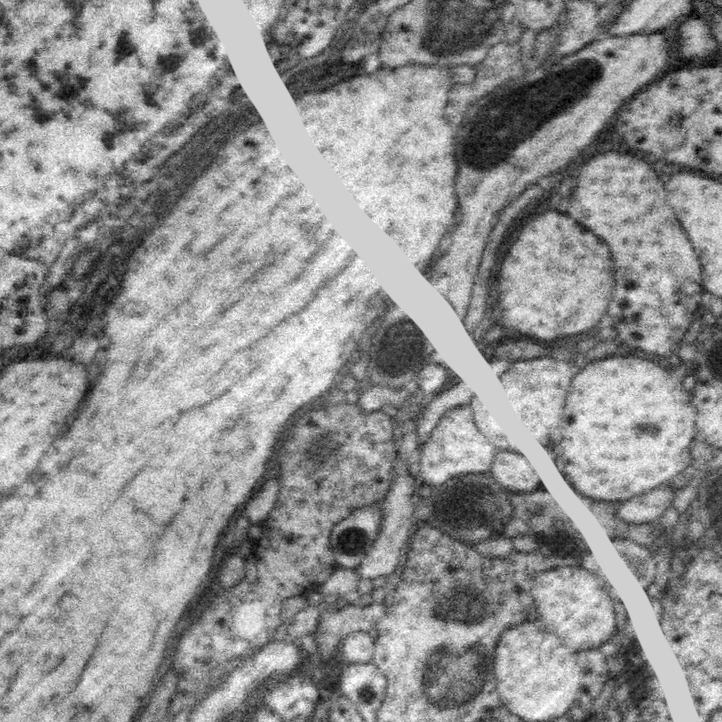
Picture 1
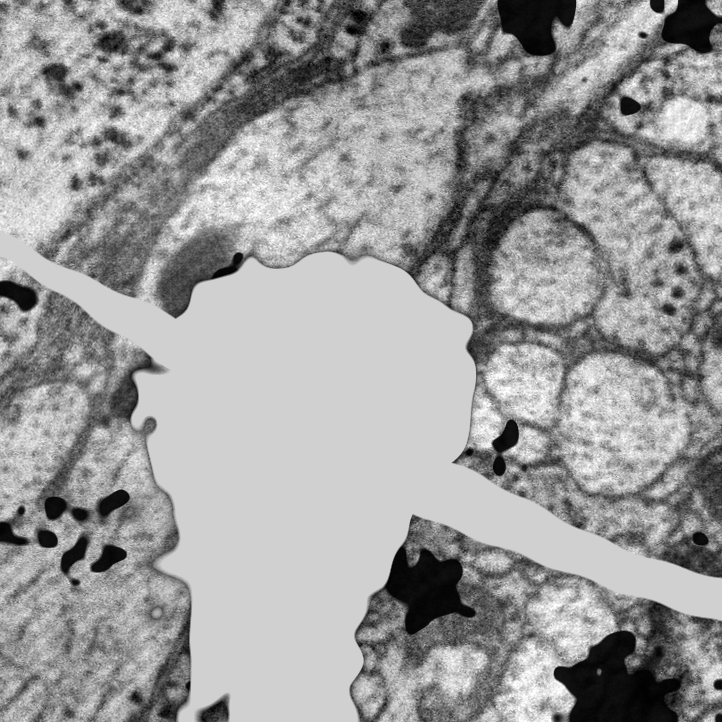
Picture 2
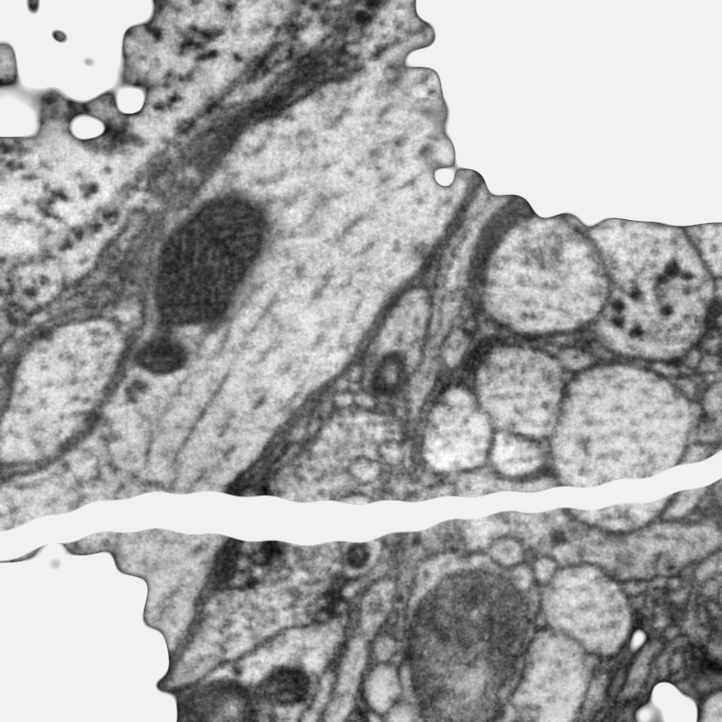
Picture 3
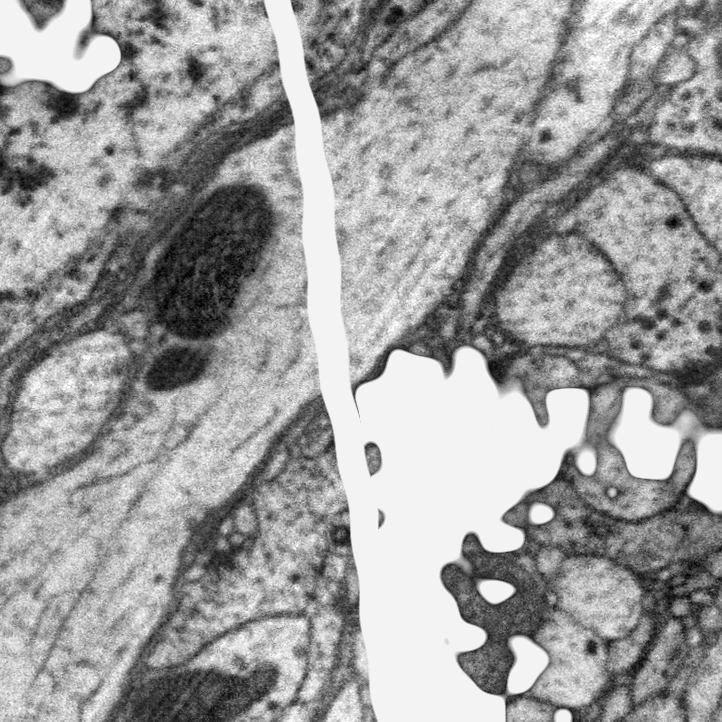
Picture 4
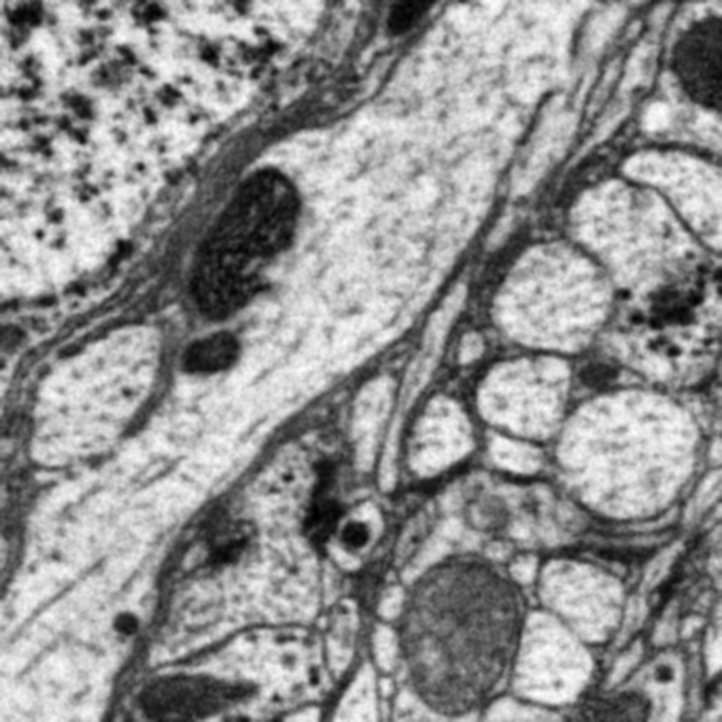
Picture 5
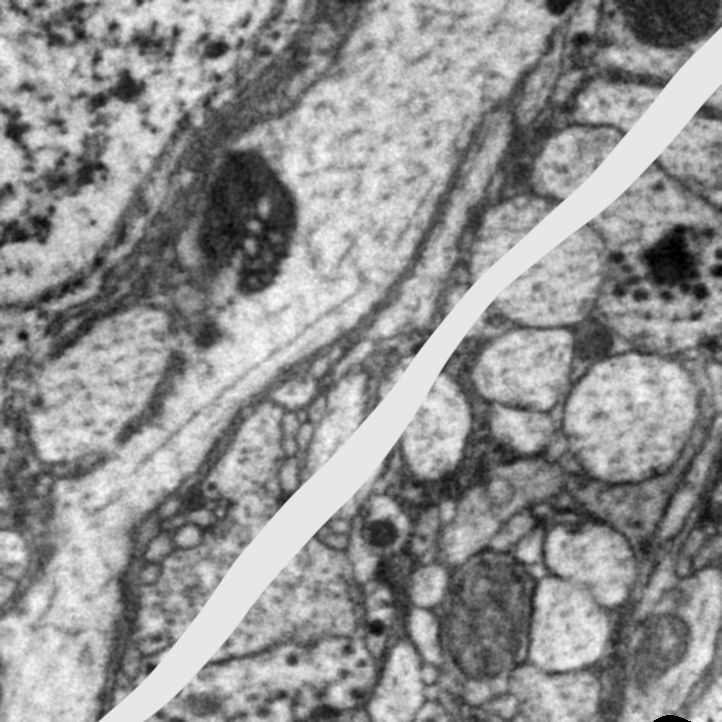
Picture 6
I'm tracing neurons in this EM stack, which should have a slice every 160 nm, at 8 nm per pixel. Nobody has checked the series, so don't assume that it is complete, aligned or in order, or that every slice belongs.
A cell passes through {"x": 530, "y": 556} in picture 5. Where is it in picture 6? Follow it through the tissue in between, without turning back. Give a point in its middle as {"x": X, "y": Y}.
{"x": 529, "y": 550}

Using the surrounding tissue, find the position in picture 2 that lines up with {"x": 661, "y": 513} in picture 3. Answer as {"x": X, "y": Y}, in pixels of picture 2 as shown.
{"x": 660, "y": 487}

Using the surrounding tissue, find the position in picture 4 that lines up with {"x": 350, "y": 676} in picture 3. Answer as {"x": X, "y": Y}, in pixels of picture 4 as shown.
{"x": 334, "y": 652}

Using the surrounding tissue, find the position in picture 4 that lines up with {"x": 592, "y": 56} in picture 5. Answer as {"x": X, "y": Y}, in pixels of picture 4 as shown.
{"x": 614, "y": 52}

